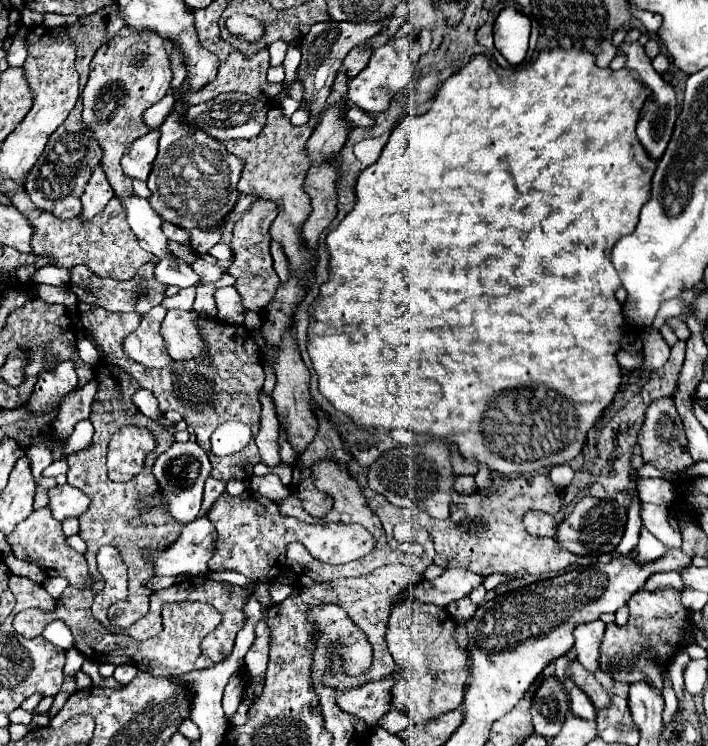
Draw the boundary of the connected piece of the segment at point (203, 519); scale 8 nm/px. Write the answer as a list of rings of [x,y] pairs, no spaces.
[[[208,514],[198,516],[196,520],[192,520],[184,528],[182,536],[170,548],[166,548],[162,552],[152,552],[150,560],[152,560],[156,576],[178,576],[178,574],[184,574],[184,572],[190,572],[194,576],[204,574],[208,570],[208,560],[214,554],[214,540],[216,540],[216,528],[208,520]]]

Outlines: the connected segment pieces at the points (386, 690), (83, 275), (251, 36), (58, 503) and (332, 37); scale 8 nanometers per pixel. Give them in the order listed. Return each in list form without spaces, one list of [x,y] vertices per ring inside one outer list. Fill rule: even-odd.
[[[396,668],[392,676],[380,682],[372,682],[366,684],[364,688],[356,688],[348,692],[338,692],[336,704],[344,708],[344,712],[362,716],[362,720],[374,730],[378,720],[392,708],[392,688],[396,686],[398,678],[400,678],[400,668]]]
[[[154,262],[144,264],[136,276],[128,282],[116,282],[116,280],[104,280],[94,276],[88,268],[84,266],[76,266],[70,270],[70,282],[68,288],[78,296],[78,300],[86,302],[86,304],[94,304],[94,306],[102,306],[108,312],[136,312],[136,314],[146,314],[150,312],[150,308],[158,306],[164,298],[166,298],[166,284],[158,282],[154,276]]]
[[[236,12],[226,20],[226,30],[246,42],[258,42],[264,36],[264,22],[246,12]]]
[[[70,484],[56,486],[50,490],[52,516],[60,522],[66,518],[80,518],[88,510],[88,506],[90,506],[90,498]]]
[[[328,22],[328,24],[314,24],[312,32],[308,32],[308,36],[304,36],[304,40],[300,42],[300,52],[302,52],[302,62],[298,66],[298,80],[304,86],[304,106],[310,108],[310,120],[314,120],[324,108],[326,108],[326,100],[330,96],[332,90],[332,82],[344,62],[344,58],[348,56],[348,52],[354,46],[366,44],[372,36],[376,36],[382,30],[384,22],[376,22],[376,24],[352,24],[352,22]]]

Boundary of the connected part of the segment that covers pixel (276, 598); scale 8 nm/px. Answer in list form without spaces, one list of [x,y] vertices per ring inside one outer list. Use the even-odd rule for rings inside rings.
[[[272,584],[270,586],[270,592],[272,592],[272,602],[278,604],[278,602],[284,602],[290,594],[292,594],[294,586],[286,586],[286,584]]]

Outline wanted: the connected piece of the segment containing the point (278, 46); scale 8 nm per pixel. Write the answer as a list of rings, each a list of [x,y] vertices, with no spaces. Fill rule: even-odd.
[[[274,42],[270,48],[270,62],[272,66],[280,66],[286,58],[286,52],[288,52],[288,44],[286,42]]]

